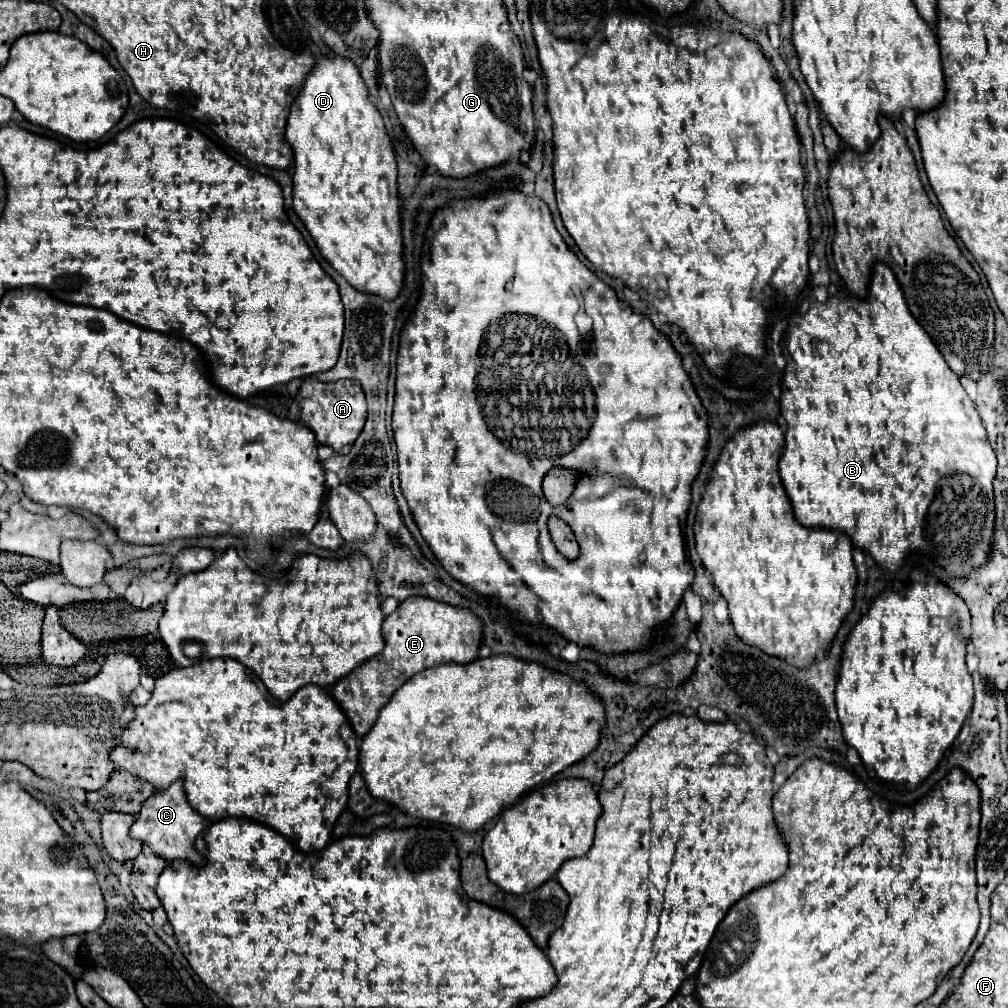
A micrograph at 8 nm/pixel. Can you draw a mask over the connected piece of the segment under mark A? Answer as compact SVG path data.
M315 378L303 380L299 392L295 396L293 406L289 408L289 418L295 422L303 422L315 432L315 438L323 446L331 446L335 452L349 452L353 442L363 430L367 416L365 394L361 384L355 380L337 380L337 382L319 382Z

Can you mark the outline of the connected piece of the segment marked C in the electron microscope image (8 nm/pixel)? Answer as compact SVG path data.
M177 780L167 790L155 792L151 798L145 800L141 812L137 814L137 820L133 822L133 826L129 830L129 834L131 834L131 838L141 840L159 858L163 858L167 862L185 860L185 862L191 862L193 866L201 866L201 864L205 864L205 858L201 854L197 854L197 850L195 850L195 838L209 824L211 822L207 818L203 818L201 814L197 814L189 806L187 796L185 796L185 790L183 790L183 782Z

